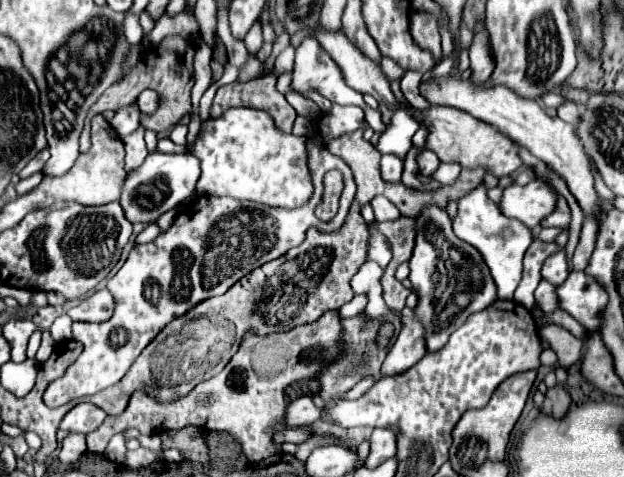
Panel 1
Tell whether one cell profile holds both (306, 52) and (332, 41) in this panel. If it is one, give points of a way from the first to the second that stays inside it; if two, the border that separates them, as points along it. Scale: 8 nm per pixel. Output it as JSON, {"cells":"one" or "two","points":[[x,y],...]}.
{"cells":"two","points":[[312,36],[318,40],[319,45],[324,47],[324,50],[328,52],[332,60],[341,68],[346,84],[356,91]]}

